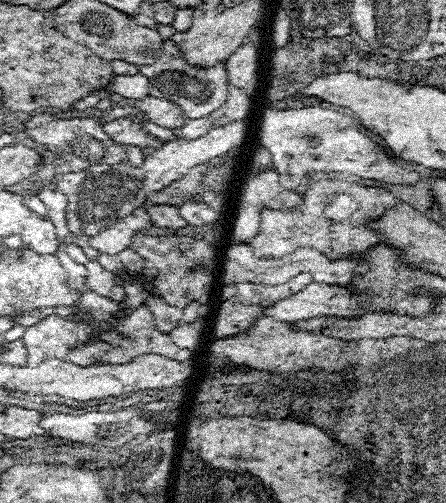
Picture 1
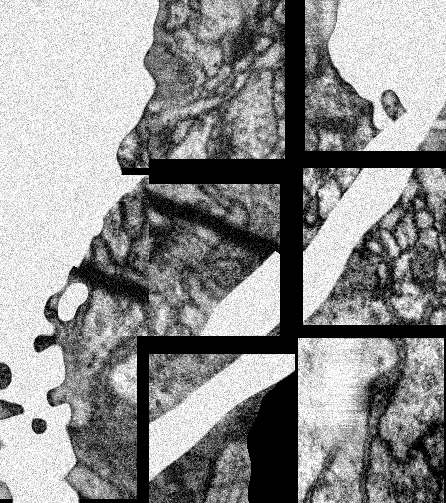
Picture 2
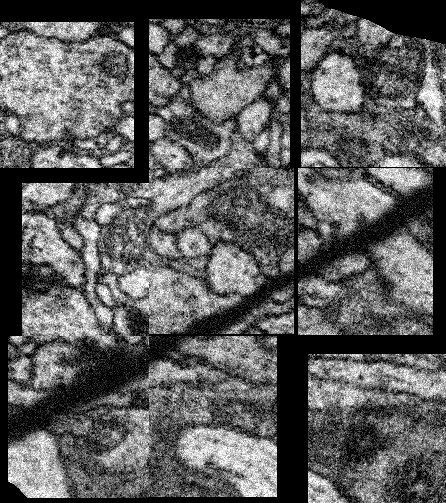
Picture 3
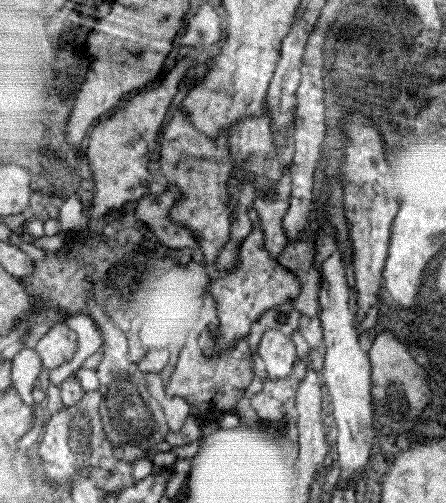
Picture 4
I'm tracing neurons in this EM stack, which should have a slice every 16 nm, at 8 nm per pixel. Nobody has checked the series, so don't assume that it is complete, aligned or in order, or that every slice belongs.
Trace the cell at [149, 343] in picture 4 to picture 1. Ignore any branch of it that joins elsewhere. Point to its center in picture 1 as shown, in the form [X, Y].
[193, 213]

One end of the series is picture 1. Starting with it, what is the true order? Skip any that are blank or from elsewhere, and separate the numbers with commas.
1, 3, 2, 4

